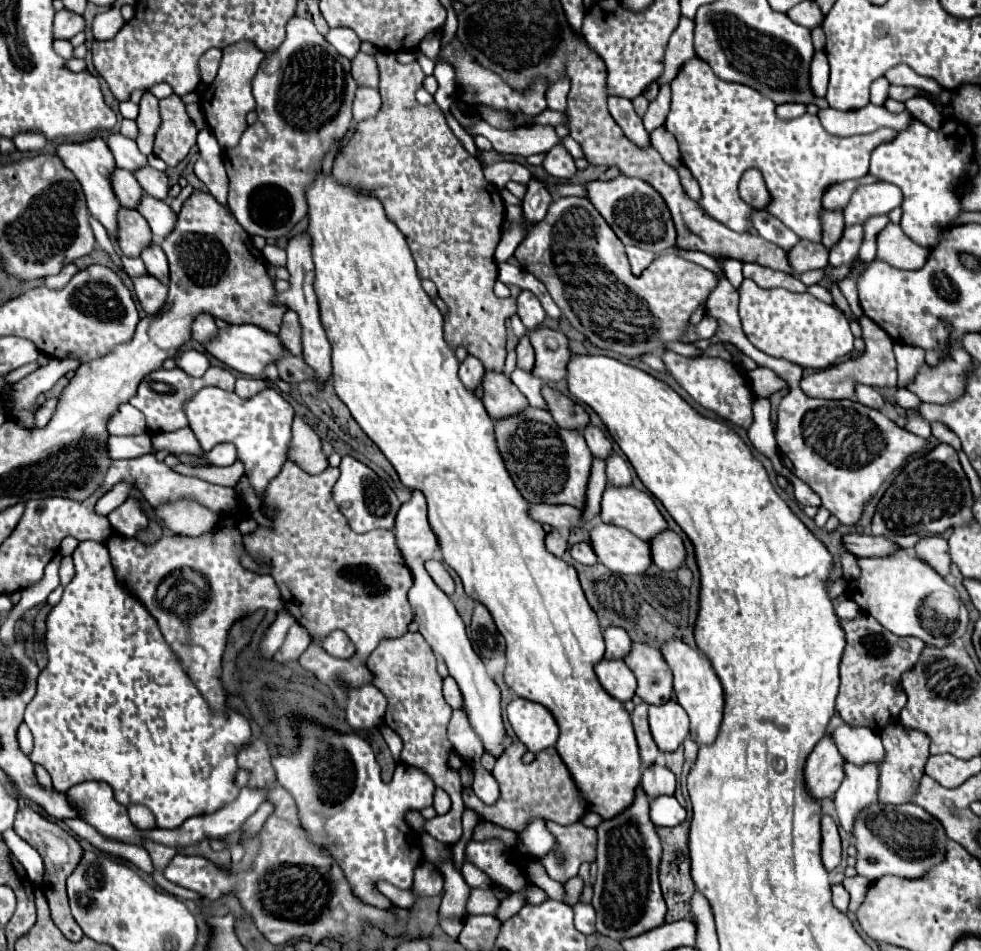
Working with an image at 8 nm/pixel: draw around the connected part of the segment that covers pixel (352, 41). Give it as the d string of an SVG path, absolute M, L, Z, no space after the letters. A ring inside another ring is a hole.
M331 28L325 38L327 38L327 42L329 42L331 46L335 46L335 50L337 50L341 56L345 56L345 58L349 58L349 60L359 52L361 40L359 40L359 36L357 36L353 30L349 30L349 28Z

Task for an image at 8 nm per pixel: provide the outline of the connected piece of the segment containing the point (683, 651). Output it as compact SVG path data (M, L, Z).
M669 638L667 642L663 642L661 654L673 672L675 698L691 720L691 738L699 746L711 744L713 738L717 736L717 728L723 718L723 688L721 688L721 682L709 662L709 658L701 650L691 648L689 644L685 644L679 638Z

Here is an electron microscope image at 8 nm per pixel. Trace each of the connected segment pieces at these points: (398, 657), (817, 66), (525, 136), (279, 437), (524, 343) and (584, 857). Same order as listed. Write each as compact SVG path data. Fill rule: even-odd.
M407 632L401 638L381 642L367 658L367 668L375 676L373 684L387 698L385 724L403 740L401 762L423 770L435 782L435 786L443 788L451 798L451 810L445 816L425 820L427 834L431 834L437 842L451 846L461 838L461 816L465 806L461 800L459 772L447 768L447 756L453 750L451 742L447 742L447 722L451 718L451 706L443 698L443 678L437 674L435 666L437 658L419 632Z
M815 52L813 60L811 60L811 68L809 68L809 84L811 84L811 92L819 98L825 96L827 92L827 84L829 84L829 62L825 52Z
M485 120L475 122L473 126L465 128L465 132L475 136L485 136L493 144L493 150L501 154L519 154L523 158L531 154L547 154L553 146L561 144L573 158L583 158L581 146L571 138L559 138L555 134L553 126L541 126L541 124L527 124L511 130L499 130L489 126Z
M203 388L185 402L183 410L189 428L199 440L203 452L209 452L213 446L221 442L229 442L237 448L237 460L241 460L245 466L245 476L249 480L249 486L255 490L261 502L261 514L273 518L277 514L275 508L263 504L263 500L267 484L281 472L281 466L285 464L289 436L291 436L291 422L295 414L293 406L273 388L265 388L247 400L239 398L235 392Z
M523 336L517 344L517 366L523 368L523 370L533 370L533 364L535 364L535 352L533 352L533 346L529 342L527 336Z
M547 822L547 828L551 830L551 834L555 834L557 848L565 854L565 862L561 866L557 864L555 854L541 858L541 864L547 868L547 872L553 880L565 882L567 878L577 876L579 866L583 862L595 860L597 832L593 828L587 828L581 822L575 822L569 826L559 826L555 822Z

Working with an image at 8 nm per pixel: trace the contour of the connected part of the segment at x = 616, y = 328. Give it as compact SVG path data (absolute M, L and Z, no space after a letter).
M563 196L553 200L549 204L547 216L539 224L529 226L527 238L515 250L515 258L523 270L531 272L547 286L561 314L571 322L573 328L585 334L591 344L631 358L653 350L663 352L665 342L679 340L685 324L689 322L689 316L699 308L699 304L707 300L709 292L715 288L715 282L719 282L713 272L673 254L661 256L647 270L643 270L641 276L633 276L621 240L601 218L595 206L589 200L577 196Z

